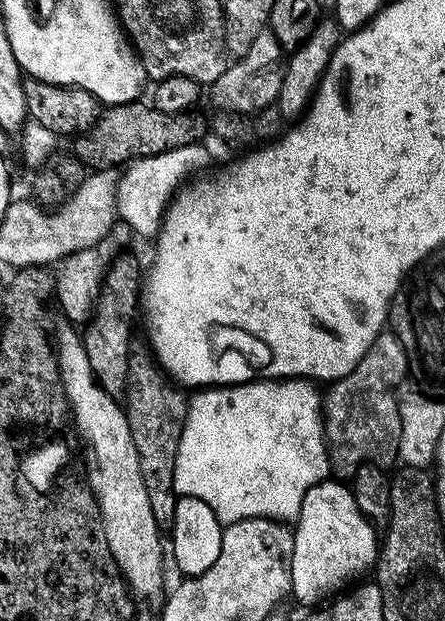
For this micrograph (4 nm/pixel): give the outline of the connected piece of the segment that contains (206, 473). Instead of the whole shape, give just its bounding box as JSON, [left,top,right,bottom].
[174,379,331,525]

